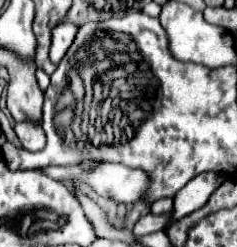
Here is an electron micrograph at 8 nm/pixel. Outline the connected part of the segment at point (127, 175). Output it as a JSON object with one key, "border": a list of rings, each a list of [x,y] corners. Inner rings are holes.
{"border":[[[101,163],[91,173],[83,173],[79,167],[51,167],[43,169],[51,179],[67,179],[67,181],[83,181],[93,187],[101,197],[112,199],[117,205],[134,204],[143,199],[147,193],[149,177],[141,169],[131,169],[119,163]]]}

